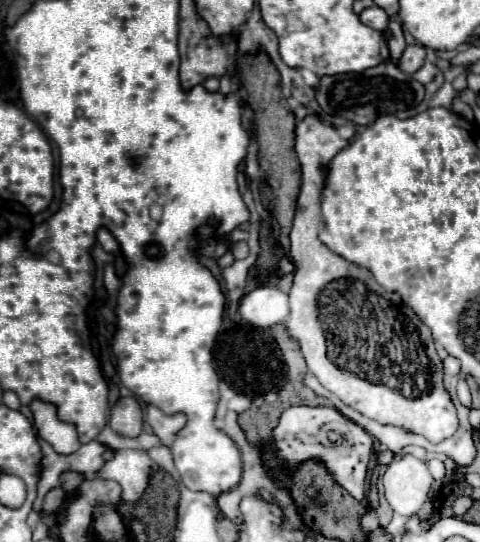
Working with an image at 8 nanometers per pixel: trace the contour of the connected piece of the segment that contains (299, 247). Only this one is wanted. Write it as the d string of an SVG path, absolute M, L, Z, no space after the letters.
M307 115L303 121L297 121L297 129L295 129L295 153L299 157L299 163L301 163L301 189L299 189L299 197L297 197L297 213L295 213L295 219L293 219L293 227L291 227L291 233L289 233L289 241L291 241L291 261L295 265L295 277L293 277L293 285L291 285L291 291L289 291L289 317L285 319L285 327L289 331L289 335L299 343L299 349L303 353L303 359L309 367L309 371L319 379L319 383L329 389L333 395L337 395L345 405L357 409L361 415L377 421L377 423L383 423L383 425L395 425L395 427L401 427L409 433L415 433L415 435L423 435L427 441L431 443L439 443L447 437L451 437L455 431L457 431L457 413L455 413L455 407L451 403L451 397L449 393L445 391L443 387L443 363L441 359L437 357L437 351L435 351L435 345L433 345L433 339L431 339L431 331L419 321L419 317L401 303L401 297L397 293L387 293L375 279L373 275L363 269L363 267L357 267L357 265L351 265L349 261L345 261L343 257L331 253L319 239L319 229L323 227L323 215L321 215L321 189L323 189L323 181L325 181L325 169L327 169L327 163L341 151L347 147L349 141L341 139L339 133L335 131L335 127L331 125L325 125L321 123L315 115Z

